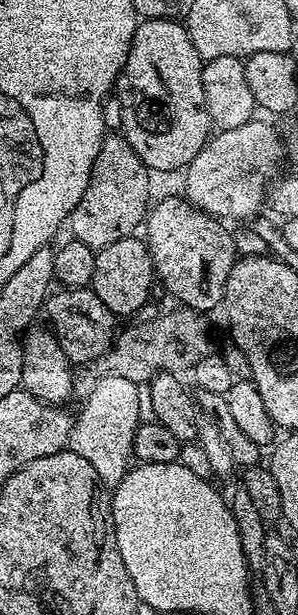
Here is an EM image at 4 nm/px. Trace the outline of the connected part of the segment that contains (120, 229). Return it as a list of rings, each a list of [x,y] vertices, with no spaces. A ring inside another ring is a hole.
[[[117,133],[104,136],[101,151],[90,173],[89,185],[67,220],[72,238],[98,251],[119,239],[132,236],[137,231],[135,229],[142,226],[151,203],[149,176],[150,169],[125,137]]]

